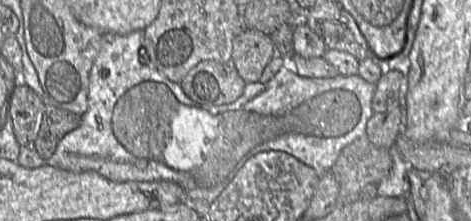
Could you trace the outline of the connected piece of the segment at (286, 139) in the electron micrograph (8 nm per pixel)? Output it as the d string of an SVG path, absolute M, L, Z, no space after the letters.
M144 30L133 31L126 35L106 34L102 40L101 49L94 60L89 75L88 87L88 109L81 115L80 125L73 131L67 133L58 143L55 152L49 159L42 159L33 146L21 146L17 163L25 168L34 169L44 165L53 166L59 169L72 172L94 171L113 182L153 182L170 181L178 184L185 192L189 200L205 200L211 204L225 189L228 183L234 178L238 170L252 156L262 151L277 150L286 152L300 162L314 169L319 175L330 173L330 169L341 150L354 140L366 135L366 124L373 115L372 98L375 93L375 84L369 83L359 75L343 76L338 75L333 78L309 78L298 75L292 69L283 66L276 75L263 84L260 81L245 85L242 95L233 103L206 106L200 105L190 99L179 83L172 82L161 75L150 59L143 46Z

